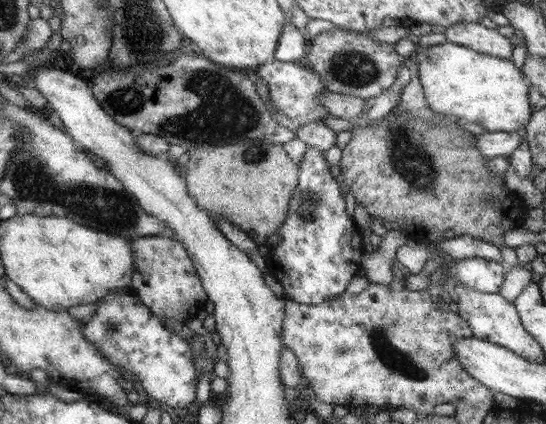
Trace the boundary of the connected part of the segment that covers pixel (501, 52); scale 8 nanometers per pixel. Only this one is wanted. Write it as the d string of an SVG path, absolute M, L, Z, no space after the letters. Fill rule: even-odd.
M461 22L446 29L444 34L449 42L459 43L495 58L511 58L513 44L509 42L509 38L501 36L497 29L487 28L475 22Z

